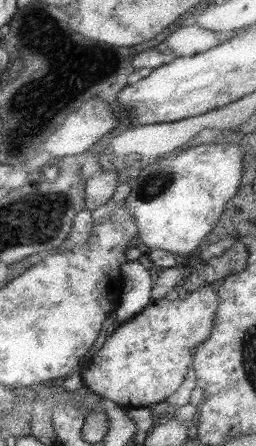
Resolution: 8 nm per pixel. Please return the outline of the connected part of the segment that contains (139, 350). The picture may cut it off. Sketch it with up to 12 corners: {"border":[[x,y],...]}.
{"border":[[217,284],[152,301],[85,365],[124,408],[171,397],[212,331]]}

